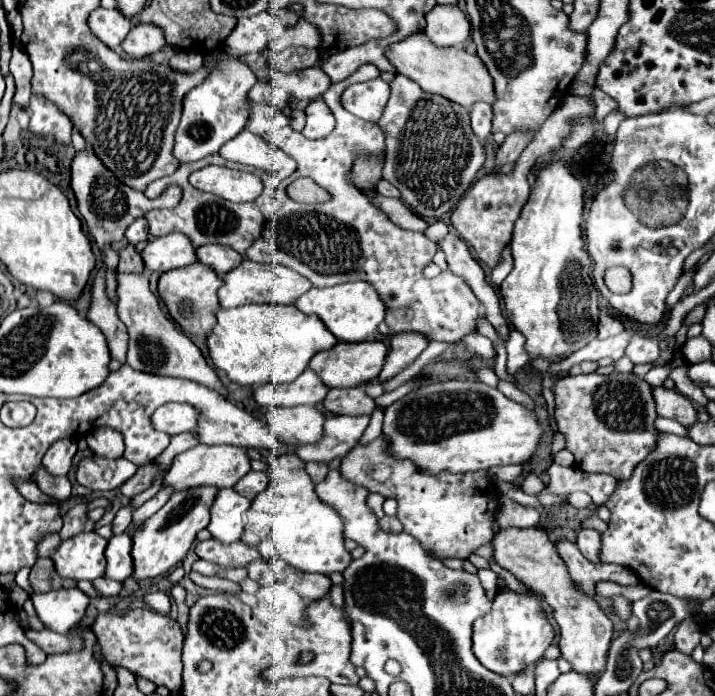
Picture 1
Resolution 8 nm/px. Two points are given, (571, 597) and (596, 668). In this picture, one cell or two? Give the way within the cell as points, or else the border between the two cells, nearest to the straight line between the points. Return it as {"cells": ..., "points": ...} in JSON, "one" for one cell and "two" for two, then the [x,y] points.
{"cells":"one","points":[[583,610],[590,668]]}

